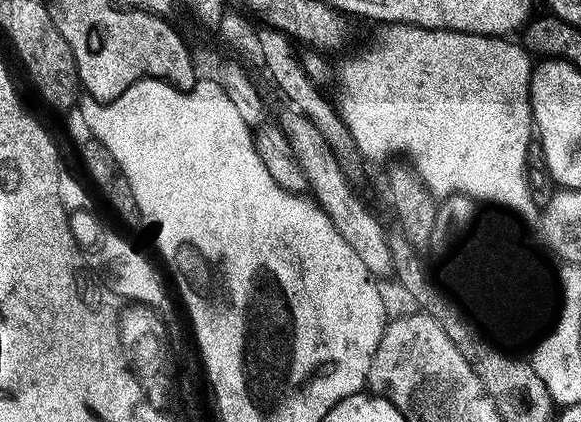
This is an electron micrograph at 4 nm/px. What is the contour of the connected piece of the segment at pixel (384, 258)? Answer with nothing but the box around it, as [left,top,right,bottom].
[277,109,395,279]

